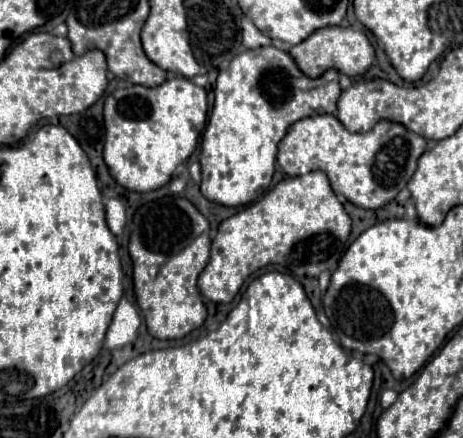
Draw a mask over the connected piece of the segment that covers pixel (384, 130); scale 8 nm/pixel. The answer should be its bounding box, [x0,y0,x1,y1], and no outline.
[277,115,427,209]

